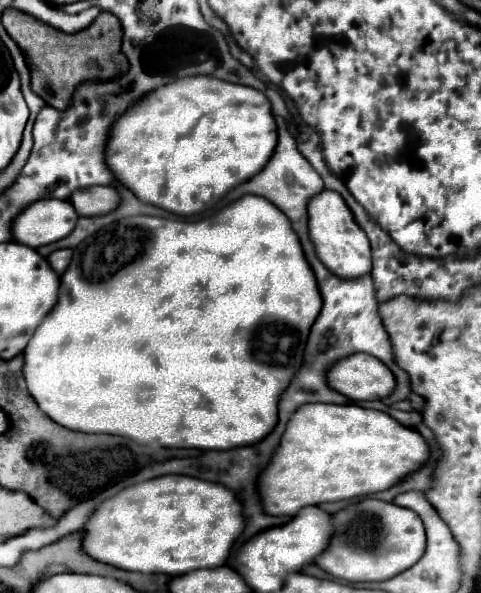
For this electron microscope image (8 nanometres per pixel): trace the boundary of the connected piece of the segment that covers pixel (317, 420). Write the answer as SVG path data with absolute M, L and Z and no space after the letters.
M310 403L290 417L280 447L260 475L258 491L268 515L294 517L310 505L386 491L422 469L428 459L430 445L426 439L384 411L364 409L354 403Z

